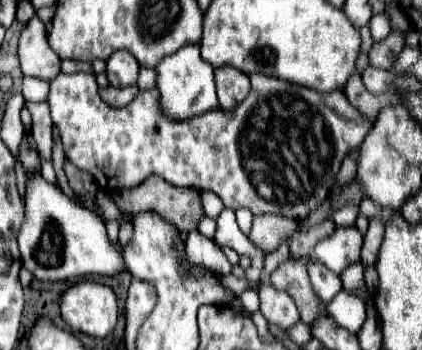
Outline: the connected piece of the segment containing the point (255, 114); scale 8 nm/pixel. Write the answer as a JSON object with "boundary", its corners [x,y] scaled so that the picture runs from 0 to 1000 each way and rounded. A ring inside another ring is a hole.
{"boundary":[[[142,209],[133,220],[142,237],[133,226],[118,231],[114,300],[123,317],[123,346],[142,374],[156,449],[185,483],[209,489],[242,540],[327,534],[351,500],[365,494],[422,534],[512,546],[512,557],[521,557],[540,597],[583,591],[602,614],[692,609],[682,620],[720,626],[777,563],[810,454],[829,426],[858,409],[882,363],[882,346],[872,346],[848,311],[825,294],[815,260],[763,271],[744,254],[678,237],[635,214],[592,220],[597,260],[578,283],[578,294],[569,294],[569,306],[550,317],[507,311],[483,329],[464,329],[460,340],[431,346],[408,346],[384,329],[384,311],[374,306],[370,249],[332,260],[322,283],[299,306],[265,306],[246,294],[232,271],[227,231],[237,251],[256,249],[261,237],[251,231],[251,209],[237,209],[227,220],[213,209]]]}

